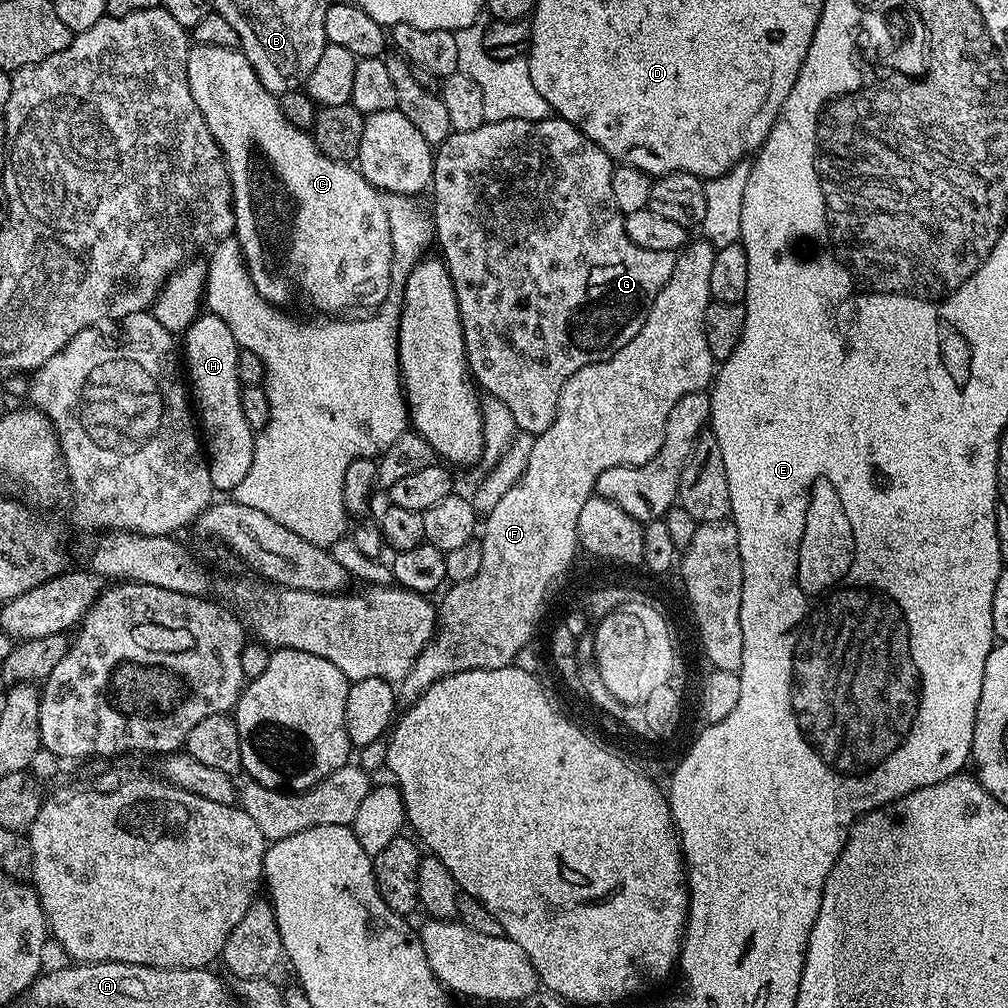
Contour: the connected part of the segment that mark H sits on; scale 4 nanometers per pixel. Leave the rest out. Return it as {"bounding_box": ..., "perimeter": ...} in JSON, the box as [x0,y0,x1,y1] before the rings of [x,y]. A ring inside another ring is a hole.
{"bounding_box":[182,314,256,494],"perimeter":[[[211,314],[197,316],[196,321],[182,333],[182,364],[186,369],[190,396],[198,413],[199,427],[202,429],[202,444],[206,449],[210,482],[217,493],[224,492],[220,494],[231,494],[241,484],[242,478],[246,478],[246,473],[250,471],[250,462],[254,462],[256,437],[242,410],[242,385],[238,376],[238,358],[241,351],[234,334],[230,334],[230,326],[226,326],[222,318]]]}

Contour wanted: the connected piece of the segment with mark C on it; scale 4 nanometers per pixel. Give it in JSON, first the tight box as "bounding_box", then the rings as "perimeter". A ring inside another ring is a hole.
{"bounding_box":[186,44,394,314],"perimeter":[[[192,44],[186,58],[186,78],[190,82],[190,94],[194,94],[194,102],[198,102],[198,110],[202,110],[202,118],[206,118],[206,126],[210,126],[210,134],[218,142],[218,146],[224,155],[224,161],[228,167],[228,177],[232,183],[232,209],[236,219],[236,231],[234,238],[239,242],[244,255],[244,264],[248,267],[250,278],[262,294],[271,304],[284,306],[284,303],[292,296],[292,287],[297,284],[302,295],[308,299],[312,308],[317,308],[320,314],[348,314],[351,308],[376,308],[388,296],[394,281],[394,245],[392,233],[394,223],[388,217],[388,208],[384,205],[385,197],[365,178],[352,164],[339,164],[336,160],[326,158],[318,150],[316,141],[305,129],[294,126],[282,114],[277,93],[266,90],[250,62],[239,48],[227,48],[226,46],[202,46]]]}

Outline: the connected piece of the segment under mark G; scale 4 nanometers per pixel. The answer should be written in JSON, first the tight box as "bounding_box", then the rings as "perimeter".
{"bounding_box":[430,118,677,437],"perimeter":[[[559,118],[546,120],[490,120],[478,130],[452,132],[444,139],[444,143],[435,149],[432,158],[432,212],[430,224],[434,229],[434,240],[440,243],[439,255],[448,267],[450,278],[454,282],[454,294],[458,298],[460,321],[464,331],[464,345],[468,355],[468,371],[473,381],[494,400],[506,402],[510,406],[510,414],[514,414],[514,422],[521,433],[538,437],[554,422],[556,411],[560,405],[560,395],[564,383],[582,366],[597,364],[609,360],[646,322],[650,310],[654,306],[654,298],[670,282],[670,274],[674,274],[674,262],[677,253],[666,250],[646,250],[638,246],[626,234],[624,229],[624,213],[618,210],[618,202],[614,202],[612,169],[614,162],[582,130],[578,130],[570,122]]]}

